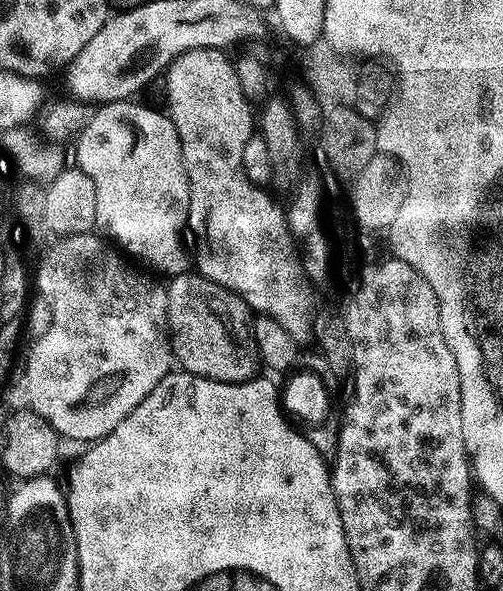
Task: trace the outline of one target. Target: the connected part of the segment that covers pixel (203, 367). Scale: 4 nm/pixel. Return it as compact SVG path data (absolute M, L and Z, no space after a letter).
M199 273L174 275L167 280L168 292L168 334L172 341L175 362L183 370L198 377L206 377L223 383L245 383L257 374L258 356L256 342L252 339L250 308L241 295L228 291L222 285L205 279Z

